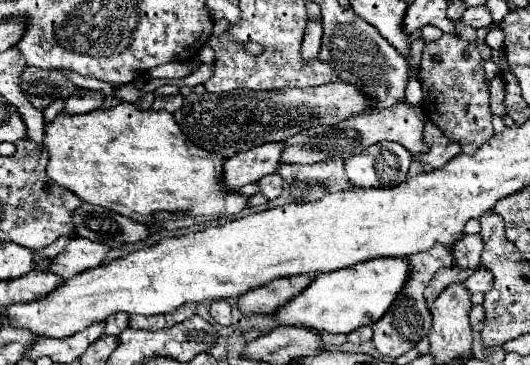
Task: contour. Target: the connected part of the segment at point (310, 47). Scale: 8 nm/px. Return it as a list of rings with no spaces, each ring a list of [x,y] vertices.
[[[309,20],[303,38],[303,58],[305,60],[317,58],[319,48],[321,48],[321,20]]]

